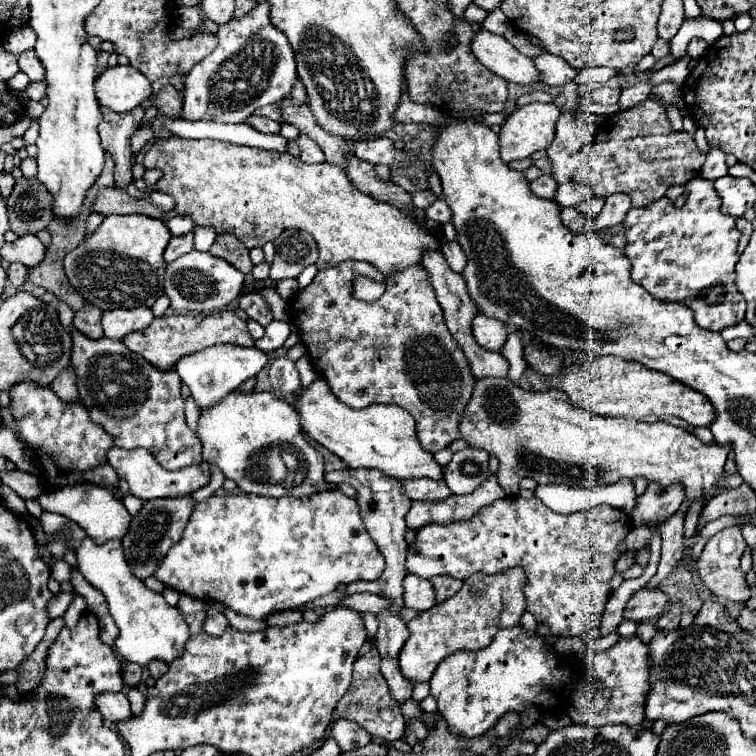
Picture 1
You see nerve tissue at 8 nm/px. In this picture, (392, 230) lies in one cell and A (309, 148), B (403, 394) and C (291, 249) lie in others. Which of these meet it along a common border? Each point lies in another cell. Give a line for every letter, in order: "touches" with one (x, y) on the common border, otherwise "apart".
A: touches (310, 163)
B: touches (369, 264)
C: touches (305, 232)

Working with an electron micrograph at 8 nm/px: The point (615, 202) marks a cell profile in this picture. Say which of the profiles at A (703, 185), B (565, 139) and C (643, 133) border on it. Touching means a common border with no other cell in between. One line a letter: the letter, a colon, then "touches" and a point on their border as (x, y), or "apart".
A: touches (626, 214)
B: apart
C: touches (625, 194)

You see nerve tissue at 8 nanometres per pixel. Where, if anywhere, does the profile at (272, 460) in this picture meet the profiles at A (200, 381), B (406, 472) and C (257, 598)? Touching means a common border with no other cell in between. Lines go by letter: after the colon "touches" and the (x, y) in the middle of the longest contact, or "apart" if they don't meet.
A: touches (218, 400)
B: touches (301, 429)
C: touches (284, 496)

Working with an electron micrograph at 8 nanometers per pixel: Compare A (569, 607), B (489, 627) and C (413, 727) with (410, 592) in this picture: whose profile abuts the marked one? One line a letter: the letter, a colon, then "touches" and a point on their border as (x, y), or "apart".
A: touches (418, 576)
B: touches (428, 608)
C: apart

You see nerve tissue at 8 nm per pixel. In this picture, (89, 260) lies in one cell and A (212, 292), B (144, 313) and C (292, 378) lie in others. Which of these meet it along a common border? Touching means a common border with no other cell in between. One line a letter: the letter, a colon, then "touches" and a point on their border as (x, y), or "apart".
A: touches (164, 279)
B: touches (128, 308)
C: apart

